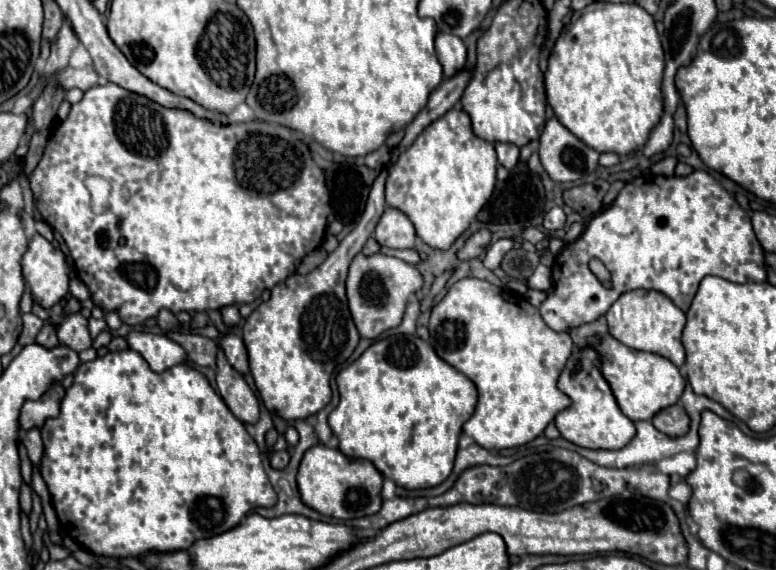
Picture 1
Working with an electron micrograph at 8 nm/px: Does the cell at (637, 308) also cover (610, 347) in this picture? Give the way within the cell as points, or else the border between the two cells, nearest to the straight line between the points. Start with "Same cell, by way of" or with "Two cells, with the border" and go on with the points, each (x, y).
Two cells, with the border (609, 333), (618, 342), (628, 346), (628, 348), (659, 354), (664, 358), (668, 358), (677, 367), (682, 368)

